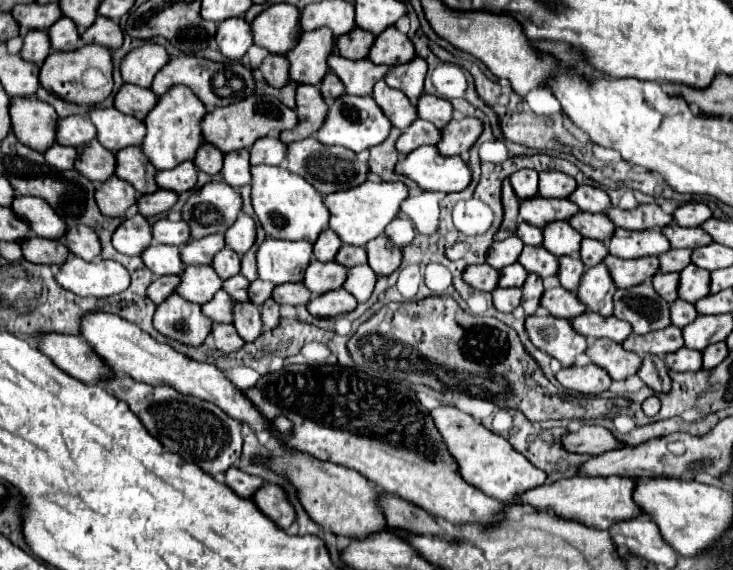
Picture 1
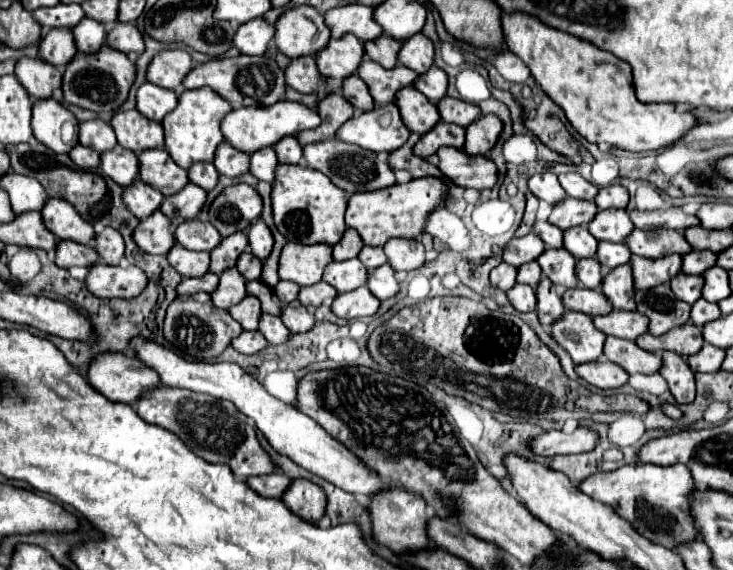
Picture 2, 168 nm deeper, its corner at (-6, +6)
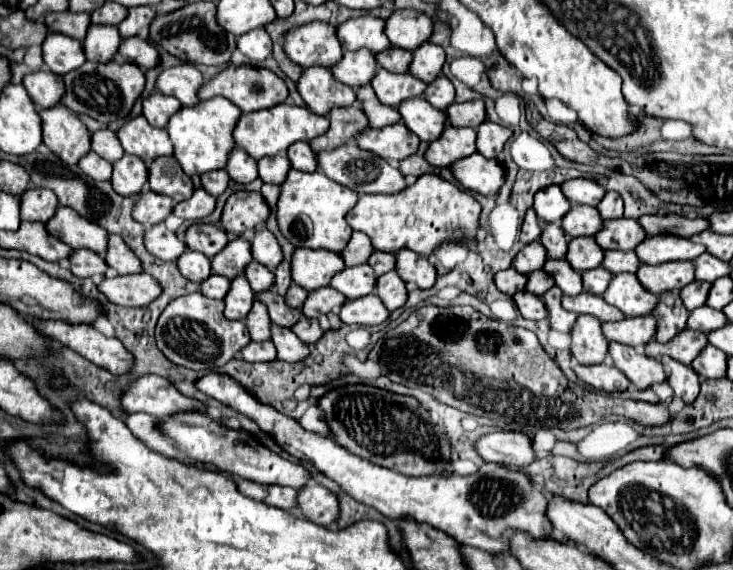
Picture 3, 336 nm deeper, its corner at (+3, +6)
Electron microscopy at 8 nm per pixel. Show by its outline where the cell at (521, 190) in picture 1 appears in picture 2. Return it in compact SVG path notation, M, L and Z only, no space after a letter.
M552 172L534 174L534 176L528 180L528 188L530 188L530 192L532 192L536 198L548 202L550 206L560 204L560 202L564 200L564 196L566 196L566 192L562 190L562 186L560 186L556 174L552 174Z

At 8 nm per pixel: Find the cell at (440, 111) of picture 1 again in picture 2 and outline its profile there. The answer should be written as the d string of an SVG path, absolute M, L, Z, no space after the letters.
M446 96L442 102L438 102L438 110L440 110L444 122L452 122L458 126L468 126L480 118L480 108L476 104L456 100L450 96Z

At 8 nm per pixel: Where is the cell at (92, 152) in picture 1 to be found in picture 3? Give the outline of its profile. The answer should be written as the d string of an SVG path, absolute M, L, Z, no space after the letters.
M123 154L117 162L113 162L113 176L111 176L113 190L121 196L139 194L147 184L147 166L133 154Z

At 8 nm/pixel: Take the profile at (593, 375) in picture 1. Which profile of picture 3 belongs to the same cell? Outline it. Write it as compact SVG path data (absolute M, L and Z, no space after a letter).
M579 364L573 370L579 380L593 386L595 390L617 392L617 390L627 390L627 386L629 386L627 376L609 364L595 364L595 366L581 366Z

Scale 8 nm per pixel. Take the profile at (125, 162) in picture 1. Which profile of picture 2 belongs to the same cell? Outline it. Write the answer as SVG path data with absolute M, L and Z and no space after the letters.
M164 148L146 150L138 158L142 162L142 180L158 188L164 196L176 194L190 182L186 170L182 170Z

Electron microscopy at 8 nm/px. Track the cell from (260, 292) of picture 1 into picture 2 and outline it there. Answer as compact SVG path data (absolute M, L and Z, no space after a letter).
M278 282L278 286L274 288L276 296L284 302L284 304L290 304L298 298L298 292L300 292L300 286L298 284L292 284L292 282Z

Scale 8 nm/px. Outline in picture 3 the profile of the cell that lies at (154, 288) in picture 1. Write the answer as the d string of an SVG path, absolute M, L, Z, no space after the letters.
M211 274L209 278L205 278L205 282L199 284L201 286L201 294L209 296L209 298L223 298L229 290L229 278L225 276L217 276Z

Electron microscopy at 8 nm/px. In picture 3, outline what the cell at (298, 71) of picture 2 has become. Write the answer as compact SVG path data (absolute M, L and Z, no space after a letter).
M323 66L303 68L301 78L297 80L297 90L305 104L321 116L333 106L351 106L355 102L355 90L337 82Z

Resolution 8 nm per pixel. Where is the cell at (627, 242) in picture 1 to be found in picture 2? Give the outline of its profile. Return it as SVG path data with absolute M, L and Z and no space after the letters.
M634 230L626 240L632 254L644 258L664 258L670 254L688 254L692 246L686 242L680 230Z

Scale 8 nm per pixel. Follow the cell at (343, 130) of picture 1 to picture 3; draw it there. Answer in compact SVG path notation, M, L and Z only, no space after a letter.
M401 122L383 128L361 130L355 142L363 150L371 150L381 158L393 158L393 160L403 160L411 156L419 146L419 138L411 130L407 130L407 126Z

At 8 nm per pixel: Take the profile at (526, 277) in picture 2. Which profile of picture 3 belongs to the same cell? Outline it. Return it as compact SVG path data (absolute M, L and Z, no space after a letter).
M533 270L533 274L527 274L527 286L525 286L525 290L531 292L531 294L535 294L535 296L541 296L541 294L543 294L545 290L549 290L553 284L555 284L555 282L553 282L553 278L551 278L547 272L543 272L543 270Z

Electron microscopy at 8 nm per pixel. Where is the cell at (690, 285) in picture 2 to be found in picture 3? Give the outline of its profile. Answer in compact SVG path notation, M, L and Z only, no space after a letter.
M695 280L693 284L689 282L689 286L683 286L679 290L679 294L681 294L681 300L685 302L685 308L687 310L695 310L695 308L703 306L705 300L707 300L709 288L711 288L711 284L709 282L701 282L701 280Z

